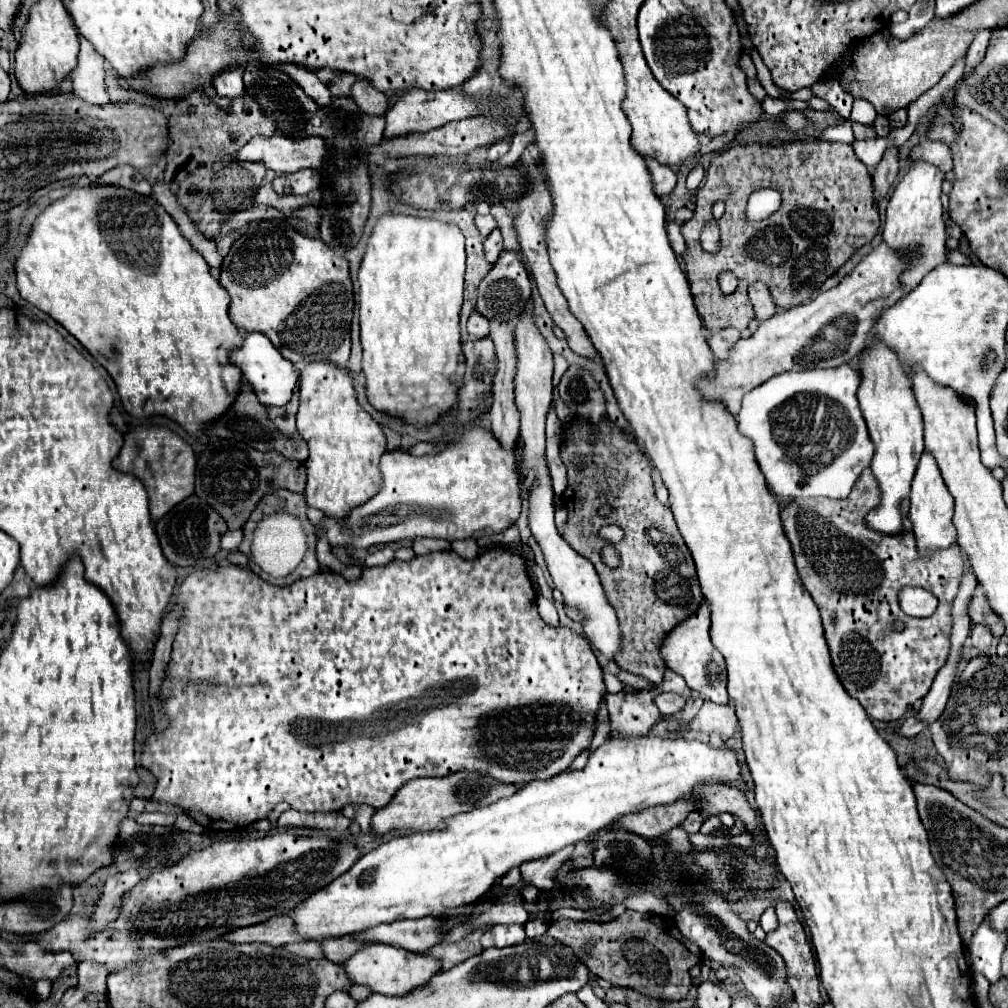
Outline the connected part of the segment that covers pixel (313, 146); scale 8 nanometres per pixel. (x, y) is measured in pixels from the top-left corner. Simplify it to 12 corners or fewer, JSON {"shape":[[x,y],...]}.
{"shape":[[252,137],[234,153],[276,173],[322,167],[320,137]]}

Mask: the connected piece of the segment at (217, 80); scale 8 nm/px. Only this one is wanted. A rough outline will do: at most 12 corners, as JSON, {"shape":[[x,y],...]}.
{"shape":[[242,69],[214,77],[220,97],[242,97]]}

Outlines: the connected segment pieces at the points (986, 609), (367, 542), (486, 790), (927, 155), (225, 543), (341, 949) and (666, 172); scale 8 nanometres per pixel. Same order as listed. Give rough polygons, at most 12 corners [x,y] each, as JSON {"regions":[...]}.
{"regions":[[[978,587],[968,613],[994,637],[1004,633],[1000,617]],[[482,427],[386,451],[380,487],[314,525],[332,549],[494,535],[520,475]],[[480,773],[412,779],[372,815],[372,833],[426,831],[520,785]],[[924,141],[912,149],[912,163],[928,159],[944,173],[952,171],[950,147]],[[230,529],[222,537],[222,549],[236,551],[242,543],[242,529]],[[352,937],[320,941],[332,963],[346,961],[364,943]],[[652,159],[646,165],[652,173],[656,195],[668,195],[677,175]]]}

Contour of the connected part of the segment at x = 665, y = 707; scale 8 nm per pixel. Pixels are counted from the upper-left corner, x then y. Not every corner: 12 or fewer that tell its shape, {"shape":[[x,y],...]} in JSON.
{"shape":[[674,693],[656,695],[662,715],[678,713],[686,699]]}

